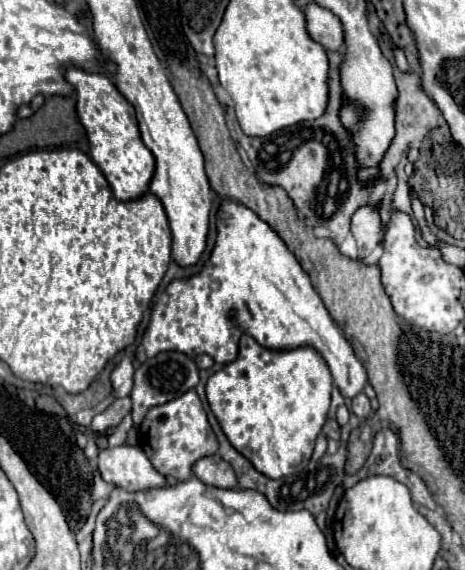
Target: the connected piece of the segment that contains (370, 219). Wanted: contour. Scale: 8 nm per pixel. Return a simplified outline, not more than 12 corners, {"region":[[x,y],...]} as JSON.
{"region":[[365,205],[351,219],[357,259],[381,241],[379,209]]}

